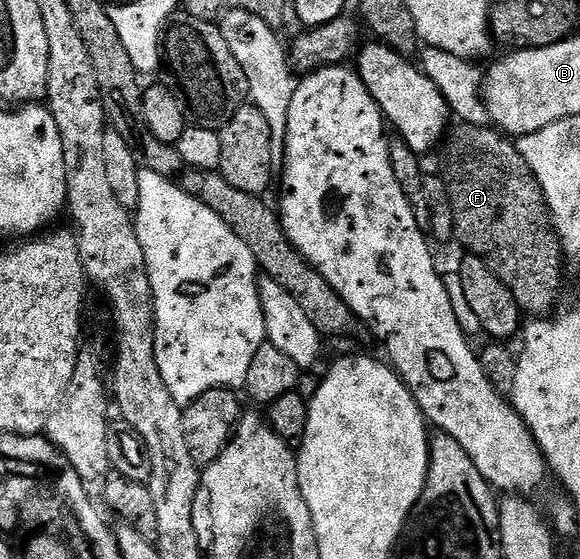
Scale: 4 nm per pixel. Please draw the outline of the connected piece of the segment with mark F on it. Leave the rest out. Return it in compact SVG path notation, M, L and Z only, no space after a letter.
M461 123L448 132L444 149L443 187L453 210L456 242L458 244L461 242L468 254L478 255L493 270L499 281L503 281L503 285L507 285L507 289L513 292L522 312L533 317L548 316L552 312L549 310L557 303L557 290L561 287L563 248L557 232L553 229L549 206L545 204L545 196L541 193L539 181L519 153L516 142L492 126L480 127L474 123Z

